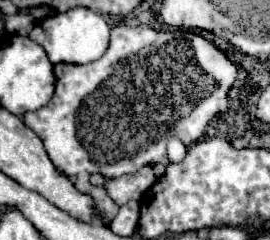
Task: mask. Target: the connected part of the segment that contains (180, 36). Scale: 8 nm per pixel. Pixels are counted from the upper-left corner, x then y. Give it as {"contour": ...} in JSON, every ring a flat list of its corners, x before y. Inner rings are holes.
{"contour":[[115,26,111,30,111,44,103,58,81,66,55,66,57,90,51,102,37,112,27,112,23,122,43,140,55,168,71,178,79,192,93,198,97,218,103,224,109,224,117,216,117,204,111,200,105,186,83,186,83,182,91,174,101,174,105,180,115,180,119,176,139,172,145,164,167,166,167,142,171,136,179,138,185,146,205,140,209,120,227,112,227,94,237,80,237,70,239,68,221,50,199,34,185,30,151,30,147,26]]}

